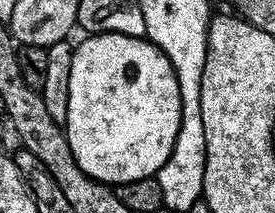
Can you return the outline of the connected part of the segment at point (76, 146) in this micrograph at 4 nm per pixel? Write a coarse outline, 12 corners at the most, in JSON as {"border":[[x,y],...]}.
{"border":[[144,37],[73,50],[65,130],[98,183],[158,176],[181,89]]}

